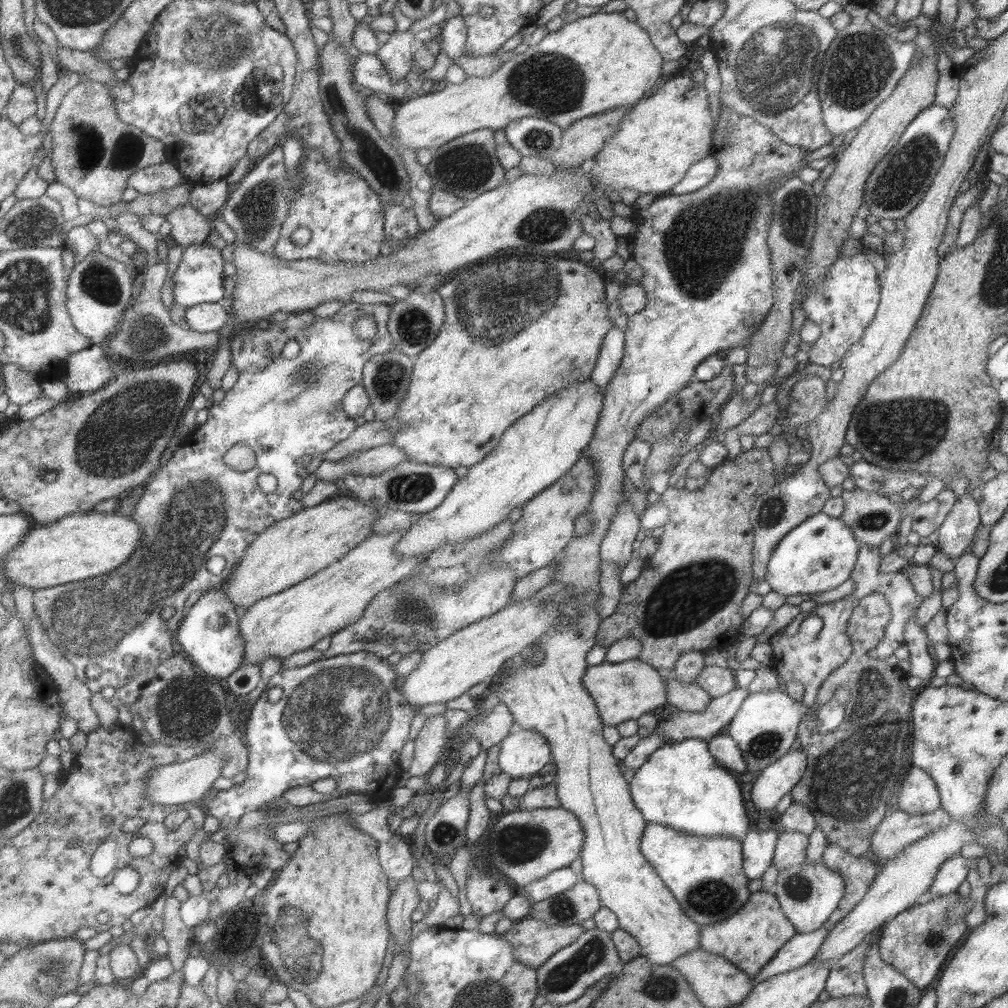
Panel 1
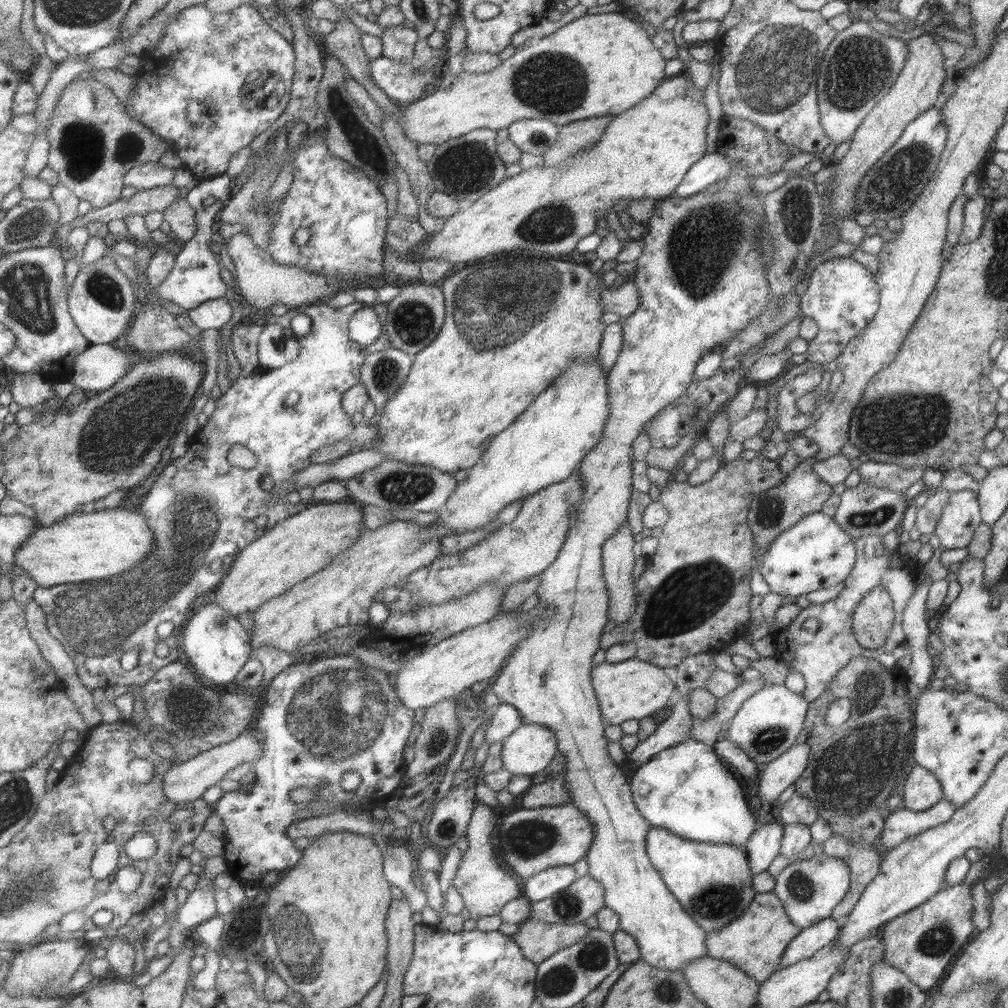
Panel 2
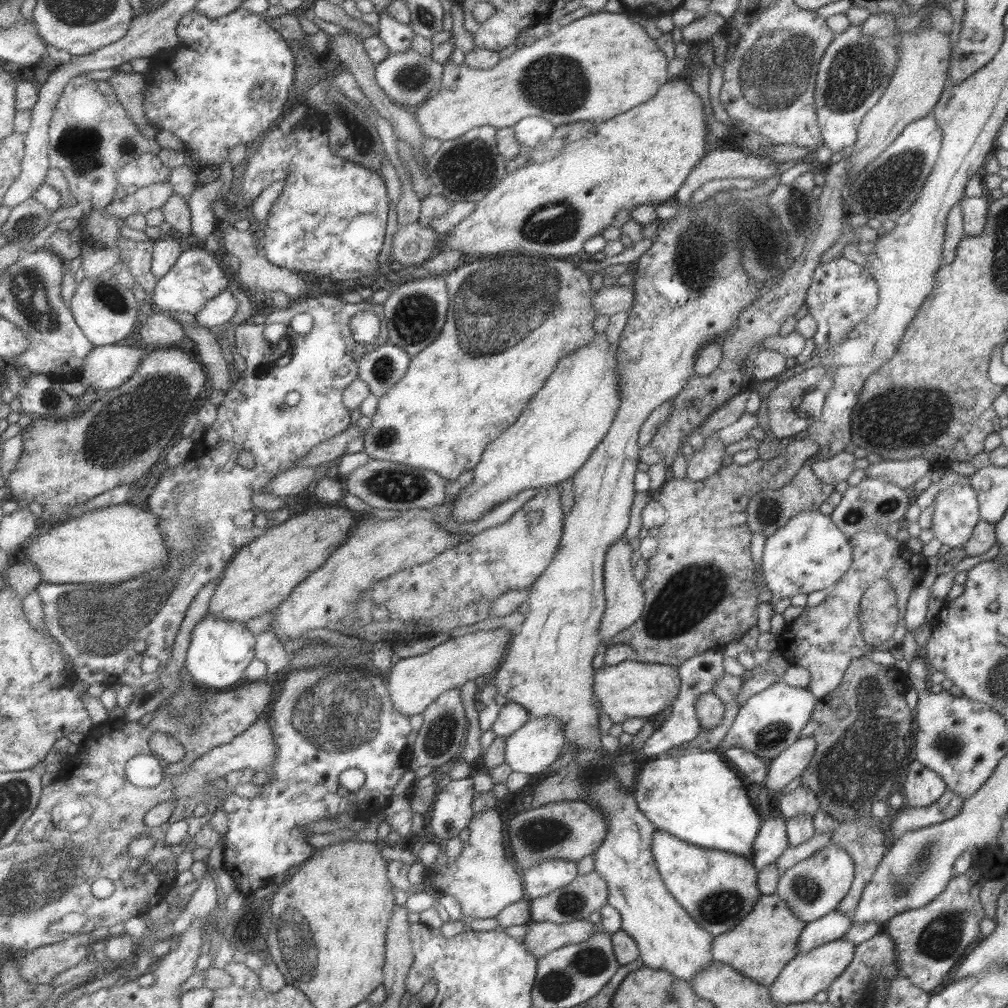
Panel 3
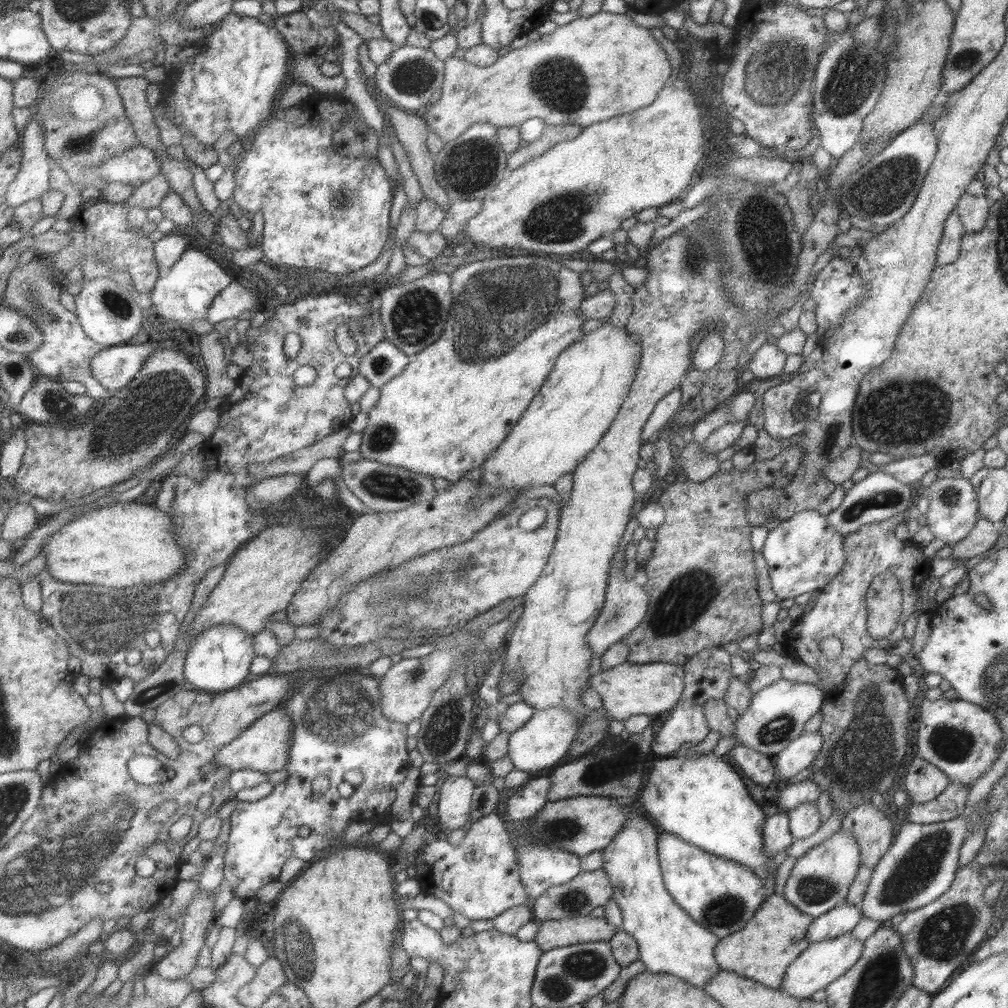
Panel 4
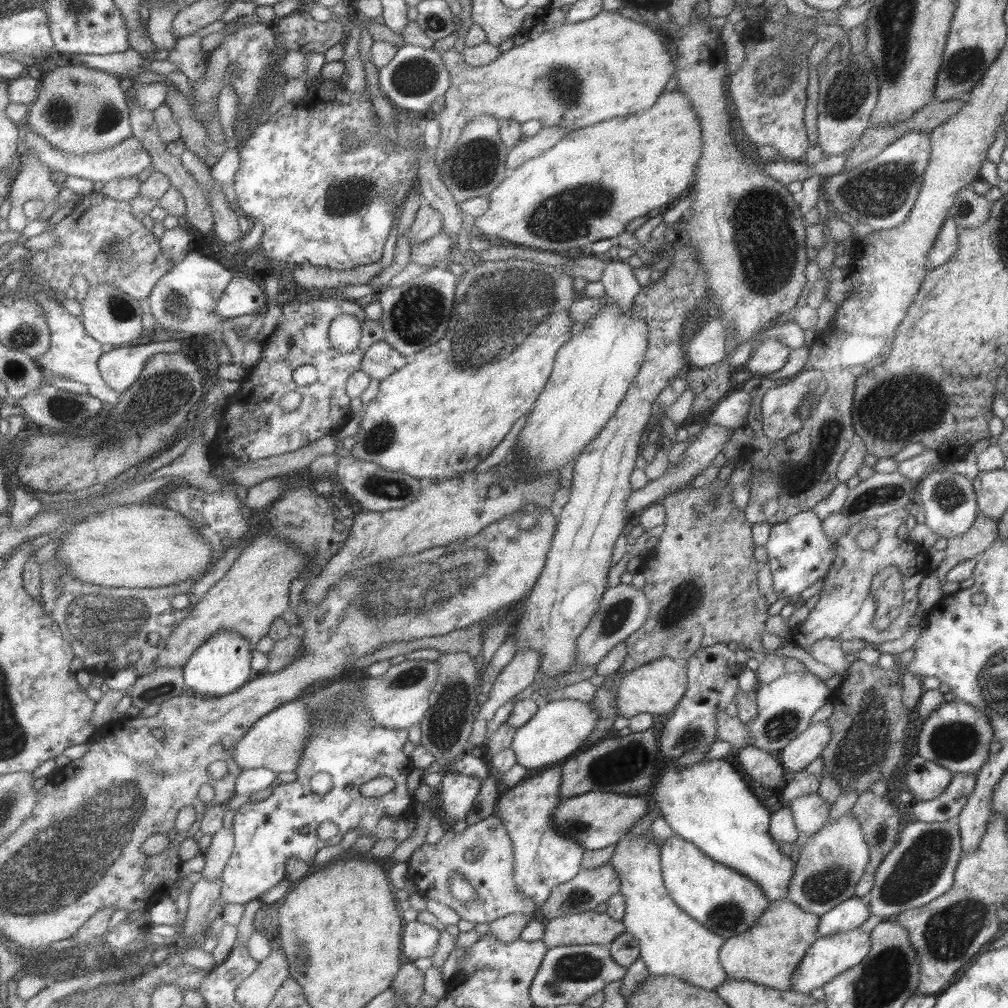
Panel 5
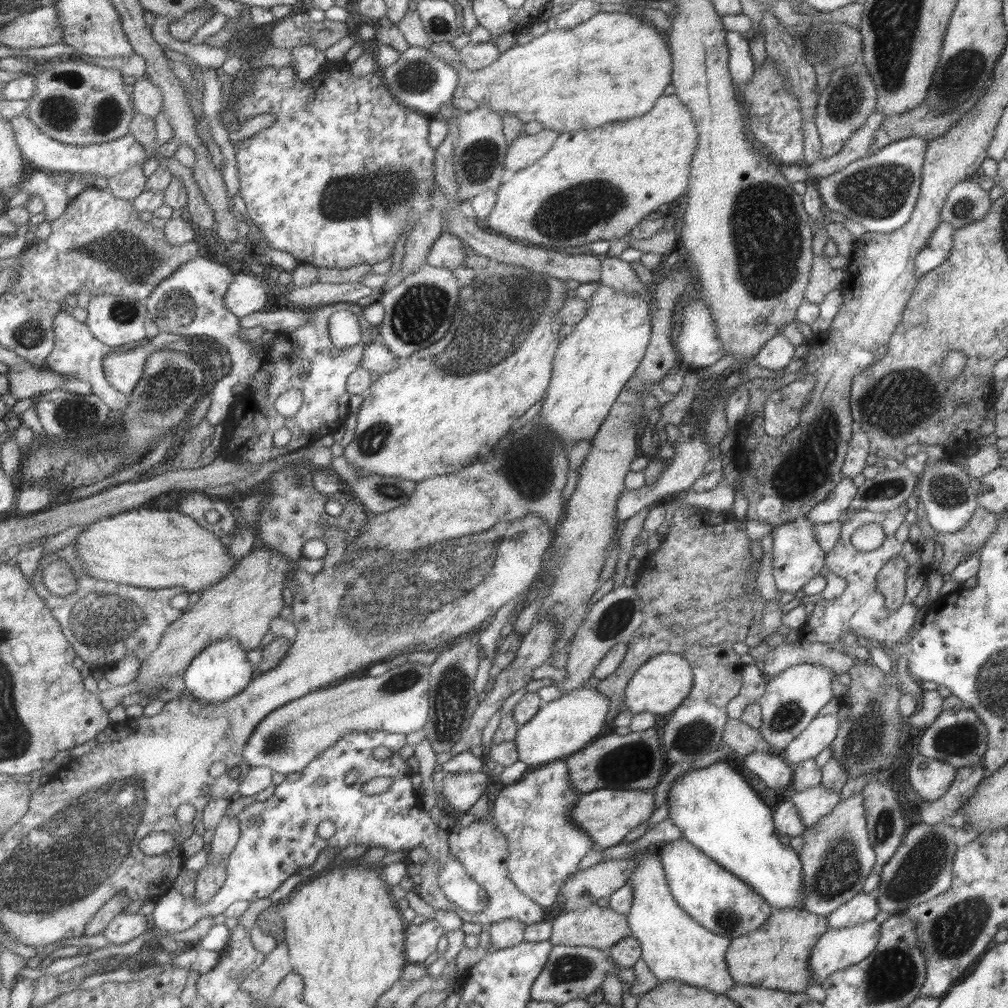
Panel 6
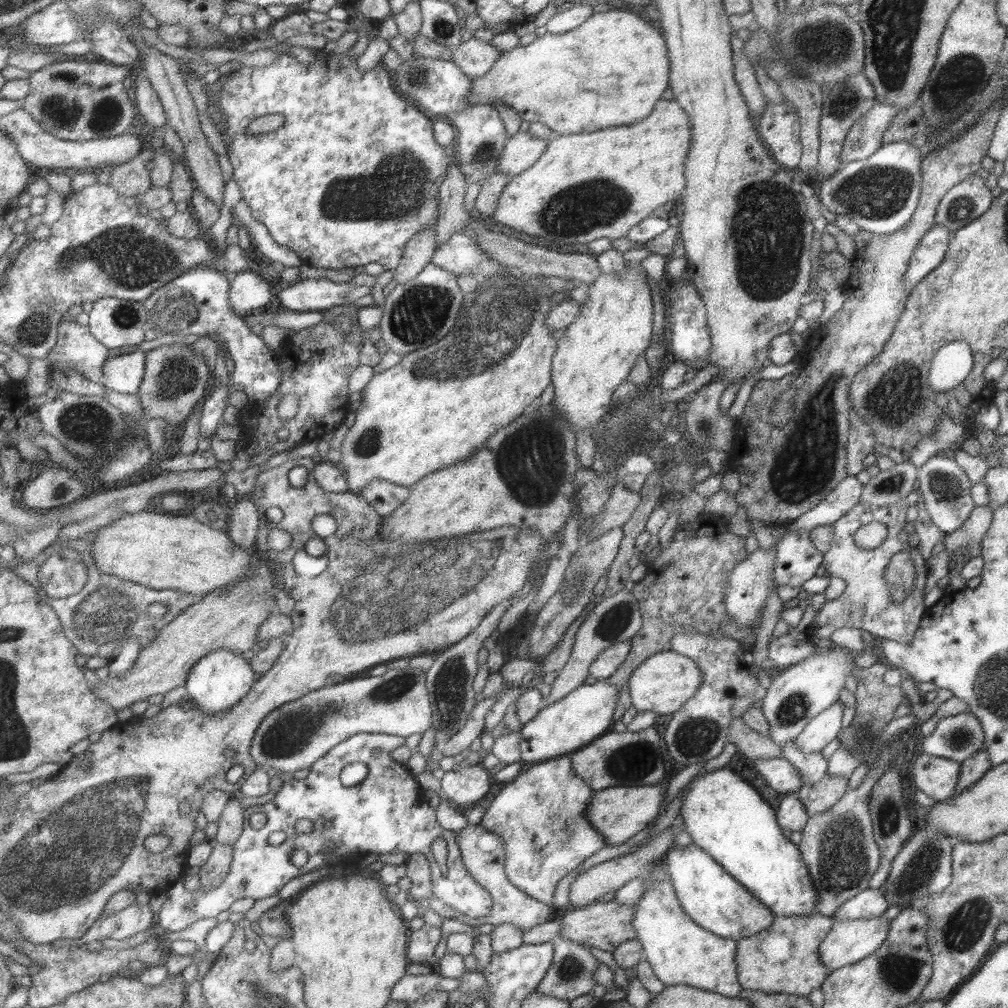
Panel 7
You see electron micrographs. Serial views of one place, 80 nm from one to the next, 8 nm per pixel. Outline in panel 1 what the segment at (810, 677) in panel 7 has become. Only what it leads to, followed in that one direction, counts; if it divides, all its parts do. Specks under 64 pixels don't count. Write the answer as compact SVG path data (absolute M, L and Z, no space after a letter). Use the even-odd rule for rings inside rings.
M781 688L749 693L729 721L725 732L742 752L746 768L757 772L789 752L791 744L795 742L799 721L808 712L809 709L801 701L796 702Z

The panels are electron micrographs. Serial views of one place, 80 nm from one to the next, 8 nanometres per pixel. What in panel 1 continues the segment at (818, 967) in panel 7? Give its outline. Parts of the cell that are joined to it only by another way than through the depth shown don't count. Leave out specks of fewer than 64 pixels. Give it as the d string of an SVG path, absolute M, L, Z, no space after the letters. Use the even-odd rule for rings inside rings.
M763 891L750 894L747 902L729 917L700 928L700 949L723 956L725 960L734 964L735 968L747 973L750 977L757 975L765 964L771 962L778 948L798 934L781 911L774 894Z

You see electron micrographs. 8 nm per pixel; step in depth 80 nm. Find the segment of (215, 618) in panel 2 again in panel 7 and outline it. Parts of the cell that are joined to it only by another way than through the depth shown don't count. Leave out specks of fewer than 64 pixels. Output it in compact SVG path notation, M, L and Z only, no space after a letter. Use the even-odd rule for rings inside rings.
M223 648L210 652L199 660L191 670L185 685L189 694L188 698L193 704L214 715L216 712L230 710L235 704L241 702L260 677L261 675L251 666L250 660L242 653Z

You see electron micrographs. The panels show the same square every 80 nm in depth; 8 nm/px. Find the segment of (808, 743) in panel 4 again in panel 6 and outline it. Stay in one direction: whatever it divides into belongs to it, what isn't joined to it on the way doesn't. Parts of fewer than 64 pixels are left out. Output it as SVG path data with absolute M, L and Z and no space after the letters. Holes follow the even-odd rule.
M837 714L815 717L793 740L789 741L780 755L789 765L814 758L831 744L840 726Z

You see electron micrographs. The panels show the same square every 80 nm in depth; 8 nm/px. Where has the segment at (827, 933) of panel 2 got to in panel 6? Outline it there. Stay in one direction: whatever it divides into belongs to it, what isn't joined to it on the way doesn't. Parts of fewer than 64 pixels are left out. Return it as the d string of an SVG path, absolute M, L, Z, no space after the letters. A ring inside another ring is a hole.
M860 891L826 916L827 929L848 928L871 921L877 912L879 907L873 894Z

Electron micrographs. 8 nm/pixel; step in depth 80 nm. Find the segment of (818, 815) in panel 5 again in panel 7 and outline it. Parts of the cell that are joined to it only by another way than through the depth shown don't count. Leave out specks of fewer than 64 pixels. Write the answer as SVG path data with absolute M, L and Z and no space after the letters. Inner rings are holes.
M827 774L815 784L801 785L795 790L807 816L815 816L825 812L835 804L847 791L847 780L844 776L828 776Z

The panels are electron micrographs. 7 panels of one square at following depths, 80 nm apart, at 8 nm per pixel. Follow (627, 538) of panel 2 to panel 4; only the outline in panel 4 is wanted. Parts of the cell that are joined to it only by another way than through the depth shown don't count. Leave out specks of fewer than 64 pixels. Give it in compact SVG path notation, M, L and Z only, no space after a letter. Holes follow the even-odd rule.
M618 549L613 553L608 570L604 605L599 616L587 631L586 641L589 643L592 657L600 657L609 646L615 644L627 632L634 629L646 613L648 605L647 593L641 585L637 585L632 579L626 578L621 562L624 560L624 549Z

